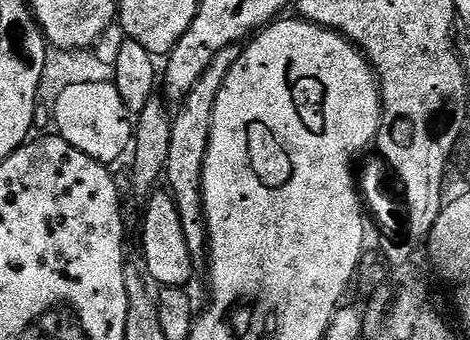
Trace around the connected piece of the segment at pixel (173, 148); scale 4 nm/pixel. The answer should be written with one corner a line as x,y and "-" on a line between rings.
242,44
225,47
225,51
217,51
217,56
209,67
205,67
205,75
193,83
193,87
187,92
177,112
174,114
171,130
173,136
169,138
169,163
165,170
165,185
173,194
177,203
177,213
181,215
181,227
185,231
185,243
189,247
189,255
193,259
193,270
196,274
206,274
209,269
209,254
207,251
207,220
203,210
203,168
205,167
205,155
209,151
209,139
211,138
211,128
213,127
213,107
217,107
217,99
223,96
225,83
231,76
231,68
237,65
245,56
245,49

